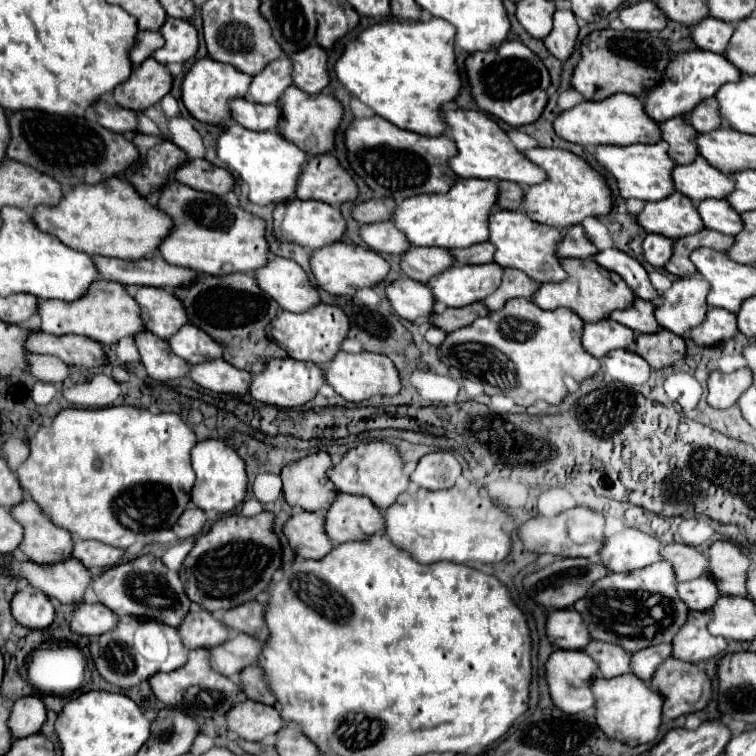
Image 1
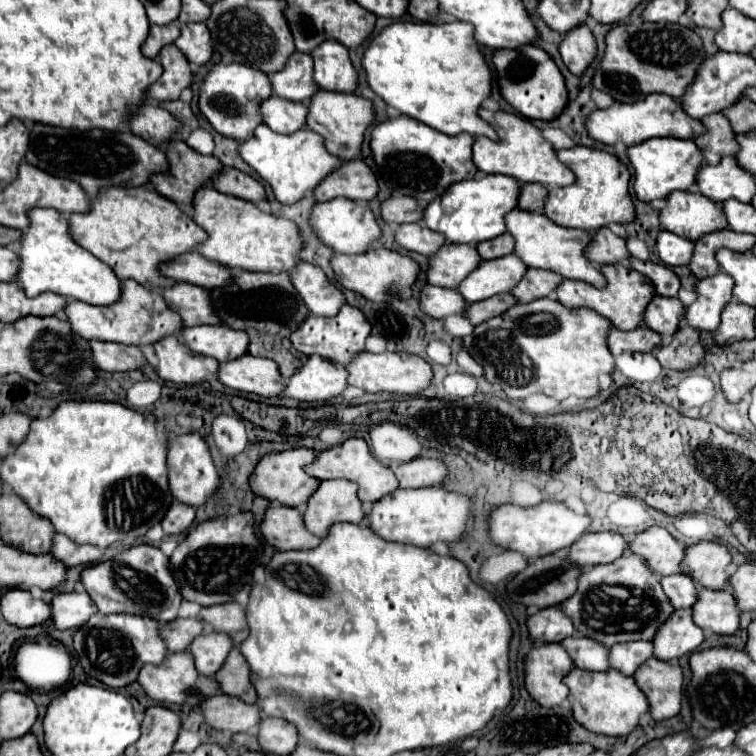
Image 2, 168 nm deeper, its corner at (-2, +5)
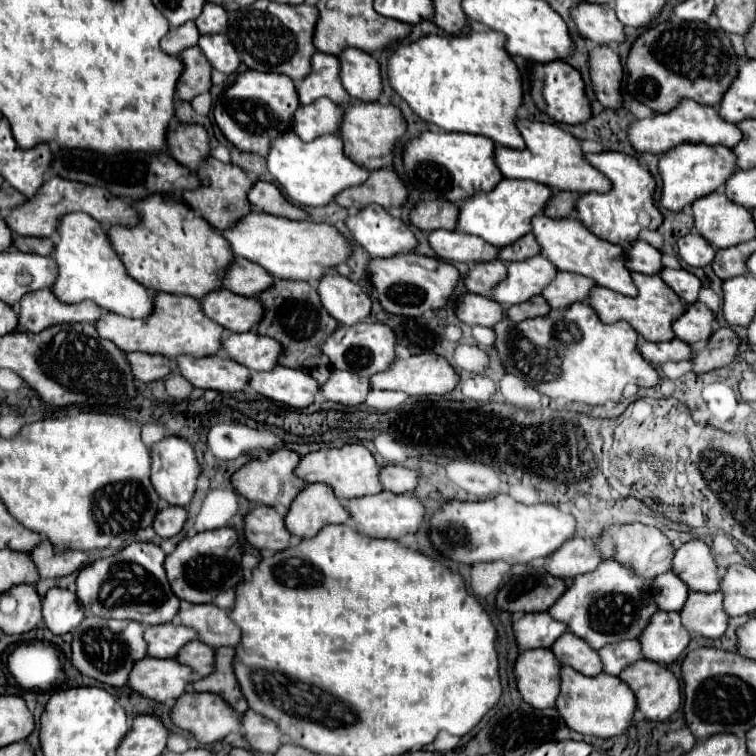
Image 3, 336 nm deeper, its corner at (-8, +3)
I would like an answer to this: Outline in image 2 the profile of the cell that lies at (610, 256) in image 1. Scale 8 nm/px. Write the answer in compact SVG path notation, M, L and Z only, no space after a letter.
M635 257L629 259L629 267L639 271L641 275L645 275L653 283L657 295L663 295L663 297L675 297L677 295L679 277L669 267L657 265L657 263L651 263L651 261L639 261Z

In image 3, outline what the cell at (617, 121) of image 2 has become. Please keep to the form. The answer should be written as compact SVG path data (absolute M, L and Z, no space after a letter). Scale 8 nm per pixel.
M685 99L679 103L679 107L675 107L669 113L661 113L661 115L655 115L653 119L639 119L631 123L629 141L637 151L661 155L661 153L667 153L671 145L679 145L679 143L705 143L705 145L733 147L737 145L737 141L741 141L741 129L737 129L735 123L721 121L721 117L717 117L715 107Z

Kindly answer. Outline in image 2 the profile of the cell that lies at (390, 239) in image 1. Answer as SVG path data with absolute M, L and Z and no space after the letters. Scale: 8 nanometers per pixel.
M409 223L409 225L399 225L395 229L395 241L407 249L415 251L421 255L433 255L443 243L443 235L435 235L435 231L429 231L421 223Z

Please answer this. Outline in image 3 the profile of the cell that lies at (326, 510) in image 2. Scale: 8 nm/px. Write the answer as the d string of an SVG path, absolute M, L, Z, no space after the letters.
M307 483L285 515L289 533L299 539L313 537L331 523L349 523L349 513L323 483Z

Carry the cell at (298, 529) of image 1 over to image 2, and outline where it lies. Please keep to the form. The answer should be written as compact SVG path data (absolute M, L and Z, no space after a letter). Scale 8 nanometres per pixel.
M271 505L267 509L261 523L261 533L279 551L313 549L321 543L319 537L307 531L303 523L303 513L283 505Z

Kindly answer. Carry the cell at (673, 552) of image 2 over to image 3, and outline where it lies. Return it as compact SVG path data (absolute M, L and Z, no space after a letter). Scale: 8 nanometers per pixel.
M643 523L609 525L599 535L597 549L599 549L603 559L621 561L621 563L629 565L633 569L633 573L637 573L639 577L645 577L645 579L655 579L657 575L669 571L671 561L673 561L673 553L675 553L669 539L657 527L649 527L649 525L643 525Z

